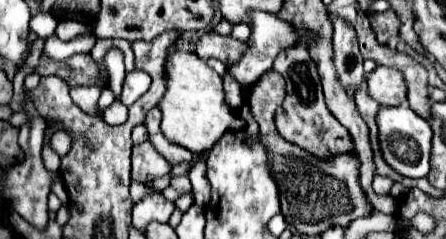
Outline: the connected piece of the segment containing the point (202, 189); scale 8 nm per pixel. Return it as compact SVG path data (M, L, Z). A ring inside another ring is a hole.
M196 162L188 174L195 204L205 206L210 200L210 182L206 178L206 162Z

